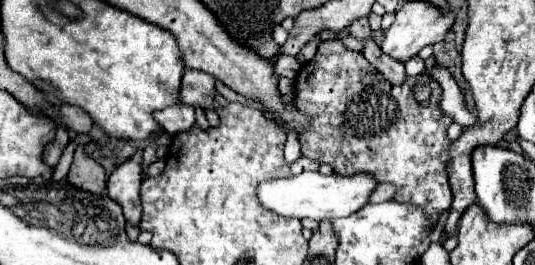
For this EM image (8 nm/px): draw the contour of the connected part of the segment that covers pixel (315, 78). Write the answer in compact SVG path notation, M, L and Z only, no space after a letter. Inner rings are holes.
M338 40L320 42L316 56L302 66L296 78L296 86L294 86L296 108L304 114L312 114L312 126L308 128L306 134L300 136L302 156L316 160L320 164L330 164L334 172L342 176L370 172L376 176L378 182L392 182L398 188L394 200L410 202L414 206L424 208L428 216L432 216L432 220L436 222L440 214L448 210L452 204L452 192L450 192L448 174L446 174L448 148L450 148L446 130L452 124L452 118L440 110L442 88L434 78L428 78L426 74L408 76L406 84L400 84L400 86L390 84L388 80L380 80L376 84L362 84L364 66L372 66L364 58L364 54L348 50ZM418 82L430 84L432 88L432 98L428 106L418 106L418 102L412 96L412 86Z

